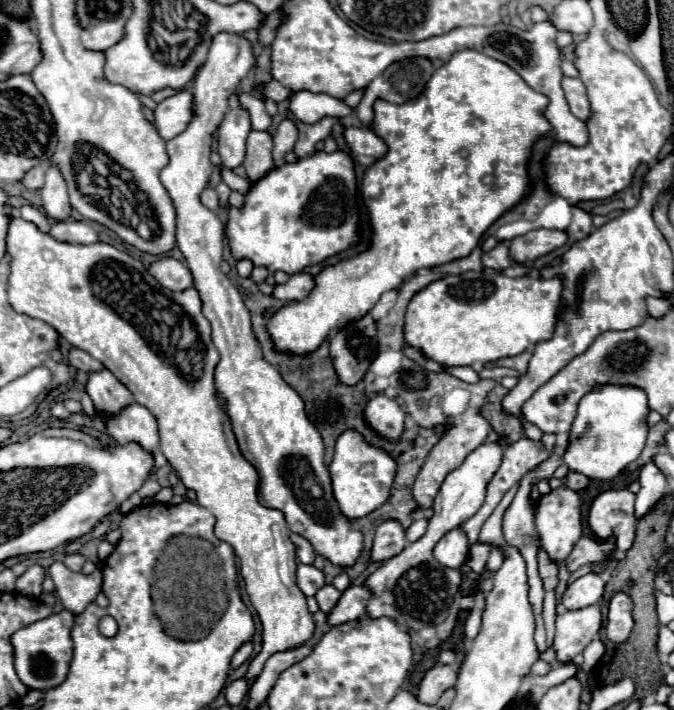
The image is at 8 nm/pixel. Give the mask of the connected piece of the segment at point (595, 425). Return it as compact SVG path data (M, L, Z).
M597 386L579 402L575 422L569 432L569 452L565 464L571 472L581 472L591 480L611 480L627 464L639 458L647 440L647 396L633 386Z

